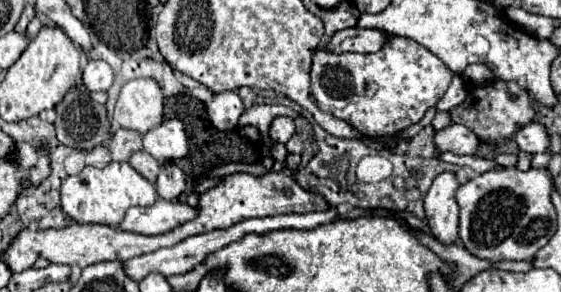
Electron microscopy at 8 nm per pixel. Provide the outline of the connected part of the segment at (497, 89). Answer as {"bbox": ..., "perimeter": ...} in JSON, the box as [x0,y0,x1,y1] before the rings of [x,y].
{"bbox":[450,80,534,144],"perimeter":[[[494,80],[486,86],[472,88],[468,98],[460,106],[452,108],[450,114],[452,114],[452,122],[464,124],[470,130],[474,130],[478,138],[486,138],[498,144],[510,140],[516,132],[516,126],[526,126],[530,120],[534,120],[534,110],[530,106],[530,98],[526,90],[522,90],[516,82],[504,82],[504,80]]]}

